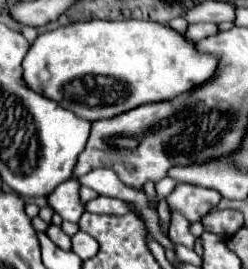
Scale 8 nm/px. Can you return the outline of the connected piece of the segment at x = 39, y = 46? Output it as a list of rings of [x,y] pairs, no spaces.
[[[89,20],[61,26],[57,30],[37,36],[23,60],[21,78],[29,90],[63,104],[63,108],[71,110],[79,118],[99,120],[117,116],[119,112],[127,112],[139,104],[171,100],[209,80],[215,72],[215,66],[217,60],[213,56],[197,54],[193,42],[187,42],[183,34],[177,34],[165,24],[145,20]]]

